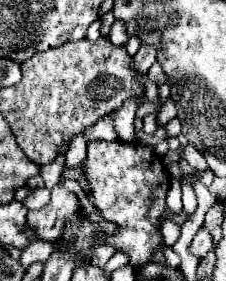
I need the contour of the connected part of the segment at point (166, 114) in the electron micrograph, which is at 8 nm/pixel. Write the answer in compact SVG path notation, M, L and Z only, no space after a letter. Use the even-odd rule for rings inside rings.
M169 97L162 106L162 109L159 111L158 116L157 116L157 121L158 123L168 123L171 119L176 117L177 115L177 109L175 107L175 104L171 97Z

